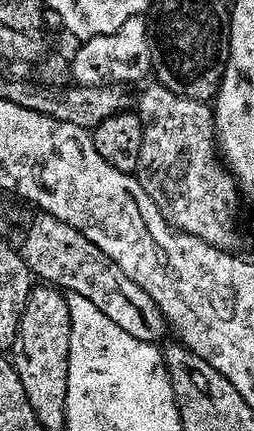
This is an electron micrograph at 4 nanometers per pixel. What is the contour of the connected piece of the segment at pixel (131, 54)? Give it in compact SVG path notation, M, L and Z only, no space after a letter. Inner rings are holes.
M132 16L123 26L108 35L85 38L71 56L71 78L80 85L102 86L130 85L146 75L148 77L151 72L151 49L147 24L143 16Z

